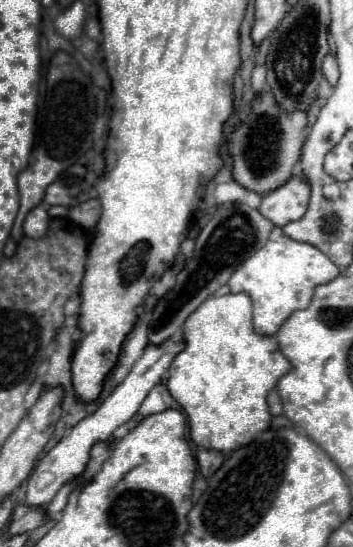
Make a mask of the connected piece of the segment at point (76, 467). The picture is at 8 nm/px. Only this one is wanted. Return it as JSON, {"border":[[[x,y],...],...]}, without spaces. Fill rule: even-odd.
{"border":[[[175,335],[173,339],[165,341],[163,345],[149,345],[145,349],[145,353],[141,355],[141,359],[133,365],[133,369],[129,371],[129,375],[125,377],[125,381],[121,385],[117,385],[117,389],[97,407],[95,413],[87,415],[85,419],[81,419],[75,427],[71,427],[65,435],[33,469],[29,481],[27,481],[27,499],[25,503],[31,507],[43,507],[47,505],[55,493],[59,491],[61,485],[65,485],[69,479],[75,479],[77,475],[83,473],[87,461],[89,461],[89,451],[93,447],[93,443],[97,441],[105,441],[109,439],[115,429],[119,429],[123,423],[127,423],[141,407],[141,403],[145,401],[147,393],[161,381],[161,375],[169,369],[173,357],[183,349],[183,341],[179,335]]]}

